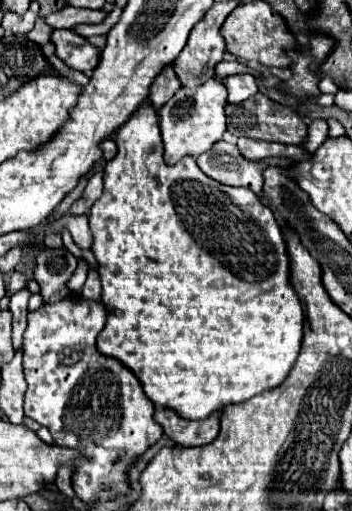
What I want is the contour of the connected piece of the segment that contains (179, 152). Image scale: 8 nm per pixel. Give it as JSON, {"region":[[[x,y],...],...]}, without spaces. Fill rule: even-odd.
{"region":[[[209,79],[203,85],[191,89],[179,89],[159,109],[159,129],[163,139],[163,159],[167,165],[175,165],[183,157],[197,157],[211,149],[225,133],[225,87],[217,79]]]}

